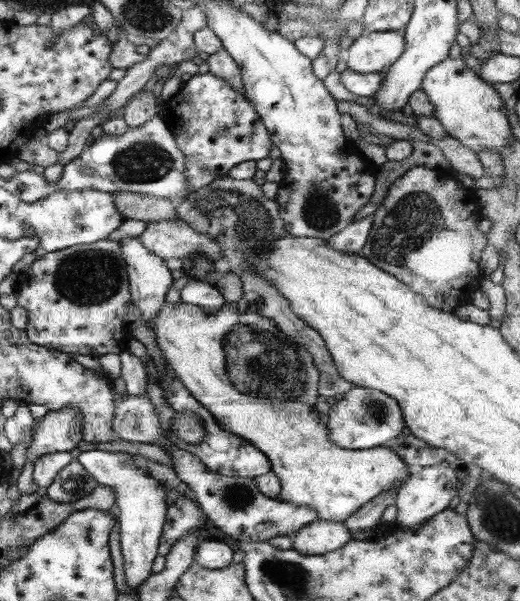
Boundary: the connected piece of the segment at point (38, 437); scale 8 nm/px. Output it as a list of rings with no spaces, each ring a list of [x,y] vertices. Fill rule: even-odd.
[[[62,408],[48,412],[39,419],[33,430],[26,458],[36,461],[44,453],[70,452],[82,442],[80,420],[76,408]]]

